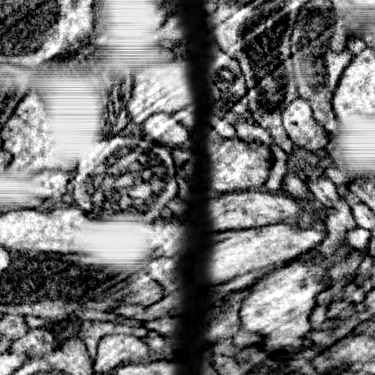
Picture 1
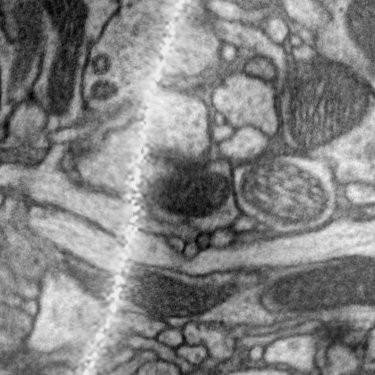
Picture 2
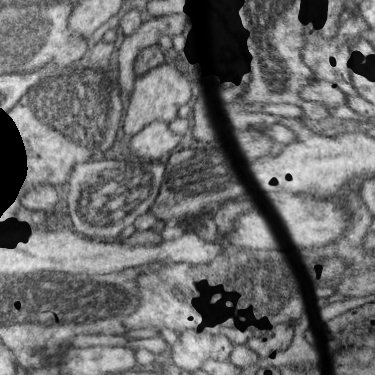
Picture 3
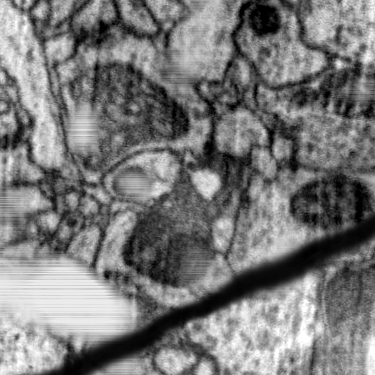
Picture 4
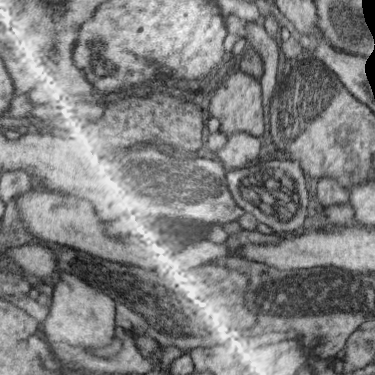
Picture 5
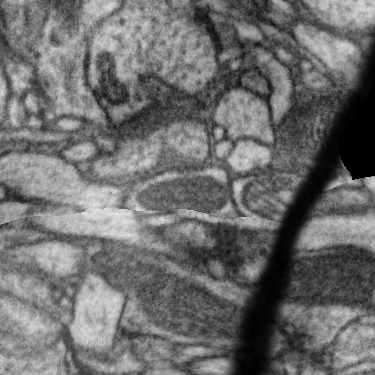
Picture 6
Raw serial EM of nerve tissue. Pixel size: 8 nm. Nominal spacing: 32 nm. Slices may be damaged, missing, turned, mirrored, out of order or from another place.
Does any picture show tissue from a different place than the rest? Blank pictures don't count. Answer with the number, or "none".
4

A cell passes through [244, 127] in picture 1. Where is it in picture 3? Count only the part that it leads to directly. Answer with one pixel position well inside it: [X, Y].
[289, 111]

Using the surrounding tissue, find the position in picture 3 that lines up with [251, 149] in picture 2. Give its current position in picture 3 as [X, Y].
[150, 147]

